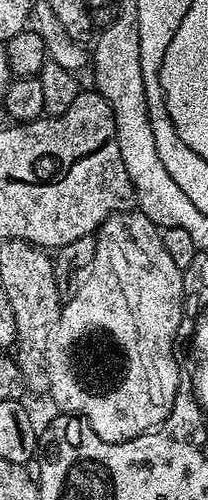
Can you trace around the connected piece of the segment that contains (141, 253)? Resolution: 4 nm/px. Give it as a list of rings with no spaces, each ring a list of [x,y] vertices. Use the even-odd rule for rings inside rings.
[[[138,211],[114,213],[109,219],[105,219],[94,234],[96,239],[96,254],[90,268],[86,270],[84,281],[78,282],[75,294],[64,304],[59,313],[59,322],[55,330],[51,332],[51,338],[47,344],[47,374],[49,375],[49,397],[55,400],[55,405],[67,415],[83,418],[91,430],[103,441],[128,441],[139,437],[142,433],[150,433],[158,427],[171,413],[175,402],[175,396],[179,390],[181,374],[179,365],[175,362],[175,336],[183,325],[183,270],[169,259],[165,252],[165,246],[161,244],[161,230],[149,218]]]

